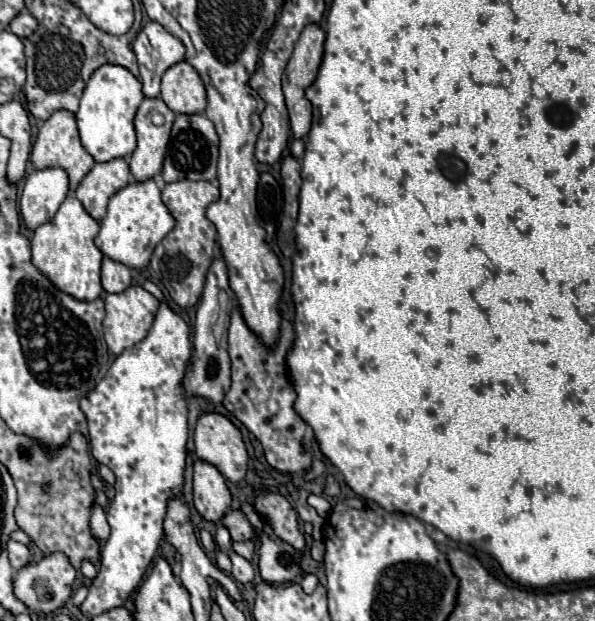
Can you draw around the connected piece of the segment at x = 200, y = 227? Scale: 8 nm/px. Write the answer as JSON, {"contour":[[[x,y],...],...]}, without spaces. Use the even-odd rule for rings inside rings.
{"contour":[[[184,179],[184,181],[166,185],[166,189],[162,191],[162,201],[168,207],[170,215],[176,219],[176,227],[156,245],[150,265],[160,279],[160,287],[168,291],[170,299],[180,309],[190,309],[198,303],[204,289],[210,261],[218,255],[216,225],[206,219],[206,209],[210,201],[216,201],[218,197],[220,197],[220,191],[210,181]]]}

